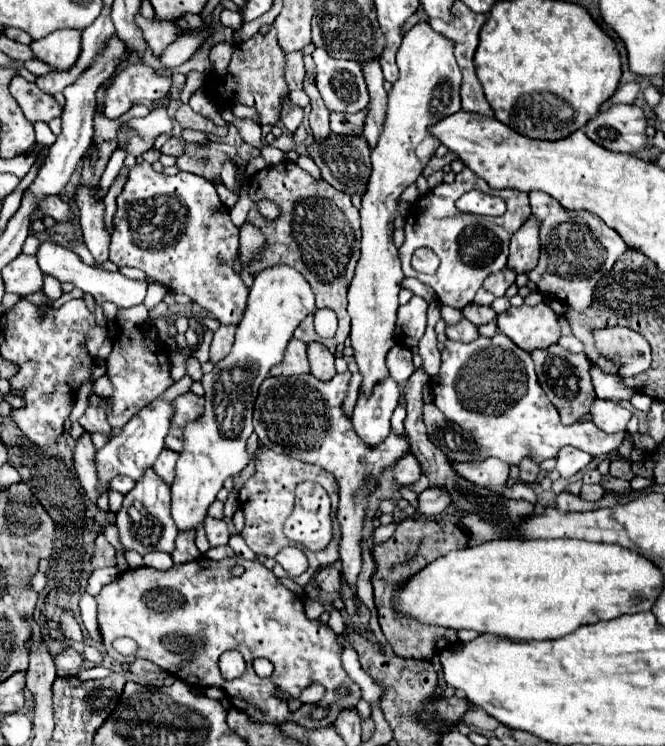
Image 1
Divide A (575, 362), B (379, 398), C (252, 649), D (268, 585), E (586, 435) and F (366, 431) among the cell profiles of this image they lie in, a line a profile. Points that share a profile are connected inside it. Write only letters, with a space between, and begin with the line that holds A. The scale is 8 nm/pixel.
A
B F
C D
E

